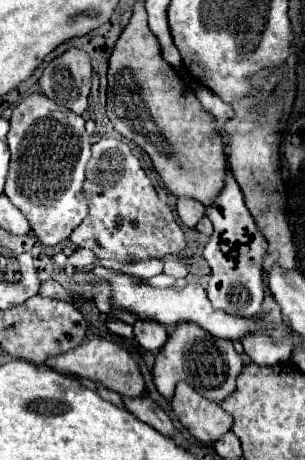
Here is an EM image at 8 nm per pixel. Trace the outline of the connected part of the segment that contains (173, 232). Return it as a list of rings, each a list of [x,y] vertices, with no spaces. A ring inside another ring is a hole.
[[[99,139],[93,145],[83,191],[89,201],[89,215],[69,237],[75,247],[91,249],[103,259],[127,263],[135,263],[135,259],[161,259],[185,247],[183,231],[171,209],[157,197],[155,187],[127,143],[117,139]]]

